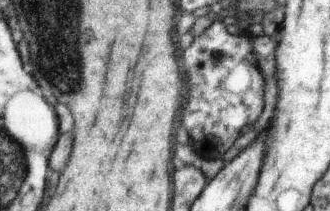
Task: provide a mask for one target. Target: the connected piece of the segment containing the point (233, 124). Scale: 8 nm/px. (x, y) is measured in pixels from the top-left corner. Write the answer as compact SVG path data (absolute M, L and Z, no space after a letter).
M214 21L182 53L182 67L188 79L182 125L190 137L190 145L202 159L220 161L240 129L256 123L264 111L264 75L256 63L252 39L248 33L232 35L220 21Z

